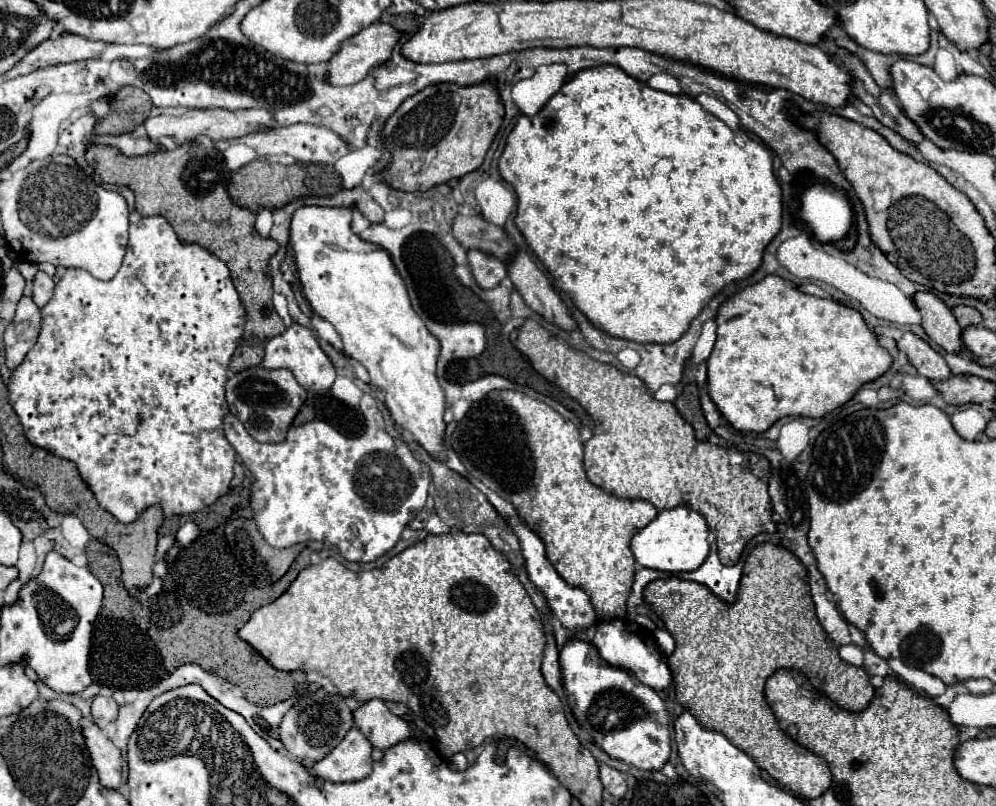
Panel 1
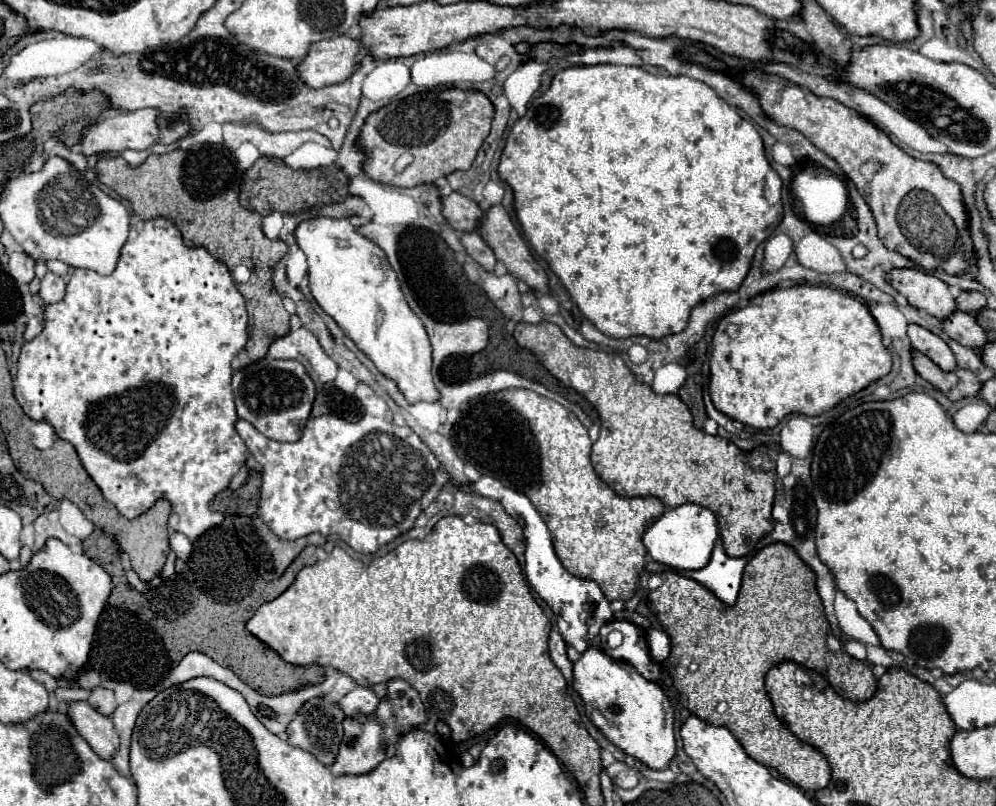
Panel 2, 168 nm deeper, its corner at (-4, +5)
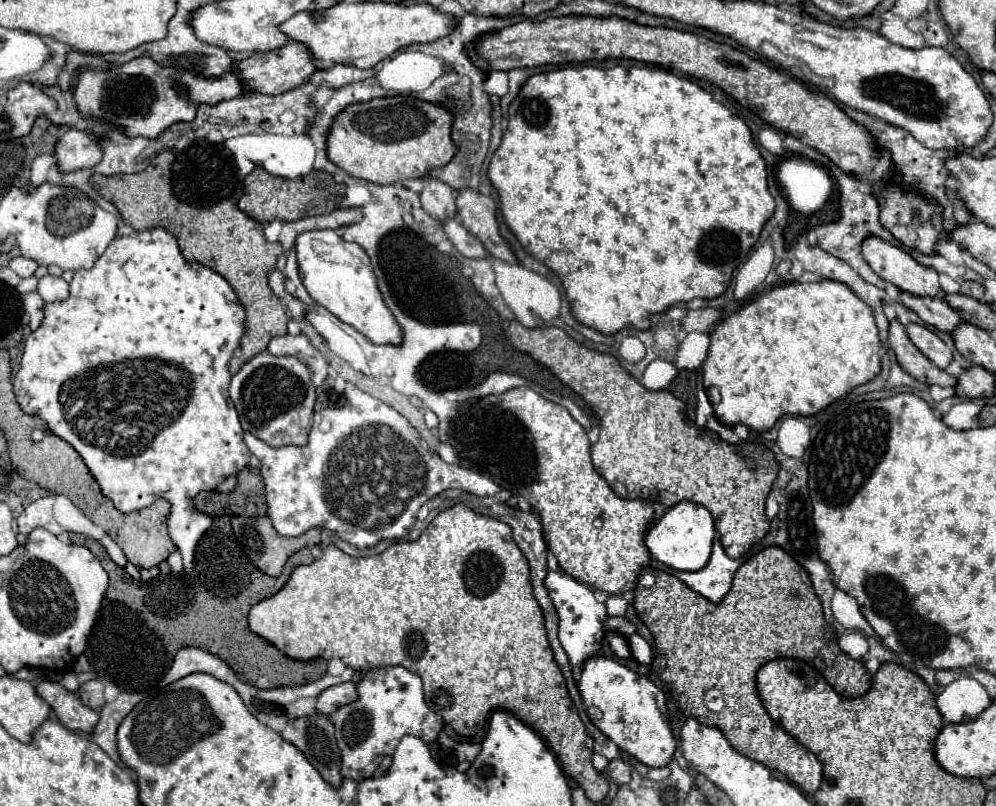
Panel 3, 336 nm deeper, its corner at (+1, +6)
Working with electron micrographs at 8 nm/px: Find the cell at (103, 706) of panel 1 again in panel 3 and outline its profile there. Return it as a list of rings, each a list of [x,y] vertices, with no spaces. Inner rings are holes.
[[[92,679],[92,681],[86,681],[86,683],[82,683],[80,685],[80,699],[82,699],[82,703],[86,705],[86,707],[90,707],[90,709],[94,709],[94,711],[100,711],[102,707],[104,707],[104,685],[102,685],[102,681],[98,681],[98,679]]]

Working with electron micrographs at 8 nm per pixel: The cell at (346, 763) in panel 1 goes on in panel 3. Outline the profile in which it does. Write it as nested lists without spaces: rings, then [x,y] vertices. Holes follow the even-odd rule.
[[[400,665],[372,667],[362,681],[356,683],[356,691],[358,699],[352,701],[352,705],[344,705],[328,715],[336,729],[336,741],[342,753],[342,775],[346,779],[362,781],[372,777],[382,759],[394,753],[404,735],[420,737],[424,743],[432,745],[444,727],[444,719],[424,701],[422,679]]]

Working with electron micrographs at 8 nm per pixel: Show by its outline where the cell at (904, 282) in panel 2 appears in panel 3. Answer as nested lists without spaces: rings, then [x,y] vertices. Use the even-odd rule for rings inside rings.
[[[866,237],[862,241],[862,255],[864,255],[864,259],[868,261],[868,265],[872,267],[872,271],[876,275],[880,275],[884,281],[896,285],[902,291],[908,291],[908,293],[912,293],[916,297],[926,297],[926,295],[936,297],[942,291],[940,283],[938,283],[938,273],[932,267],[920,265],[910,253],[906,253],[904,247],[890,245],[880,237]]]

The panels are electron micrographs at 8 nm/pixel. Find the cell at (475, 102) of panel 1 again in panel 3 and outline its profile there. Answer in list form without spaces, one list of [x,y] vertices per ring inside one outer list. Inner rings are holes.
[[[396,95],[396,97],[372,99],[368,103],[352,103],[336,115],[326,139],[326,155],[334,165],[344,169],[348,175],[370,183],[390,185],[404,179],[418,179],[424,177],[430,169],[446,165],[454,157],[456,145],[450,139],[452,121],[454,121],[452,115],[444,107],[420,101],[416,97]]]

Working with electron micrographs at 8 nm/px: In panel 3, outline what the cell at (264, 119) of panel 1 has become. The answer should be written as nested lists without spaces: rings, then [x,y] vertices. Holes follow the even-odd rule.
[[[61,126],[58,143],[54,149],[54,157],[60,173],[70,173],[78,169],[90,169],[100,163],[102,149],[96,139],[88,137],[84,131]]]

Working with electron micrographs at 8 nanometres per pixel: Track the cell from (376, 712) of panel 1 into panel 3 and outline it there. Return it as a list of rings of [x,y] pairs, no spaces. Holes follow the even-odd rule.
[[[348,681],[348,683],[342,683],[342,685],[334,685],[334,687],[324,689],[318,695],[316,709],[318,709],[320,715],[330,715],[338,707],[342,707],[346,703],[352,703],[354,699],[356,699],[356,685],[352,681]]]

